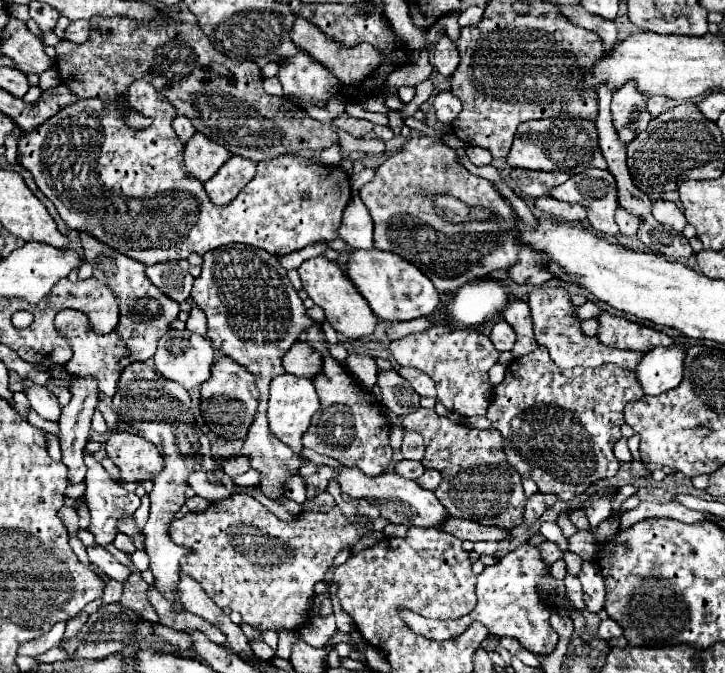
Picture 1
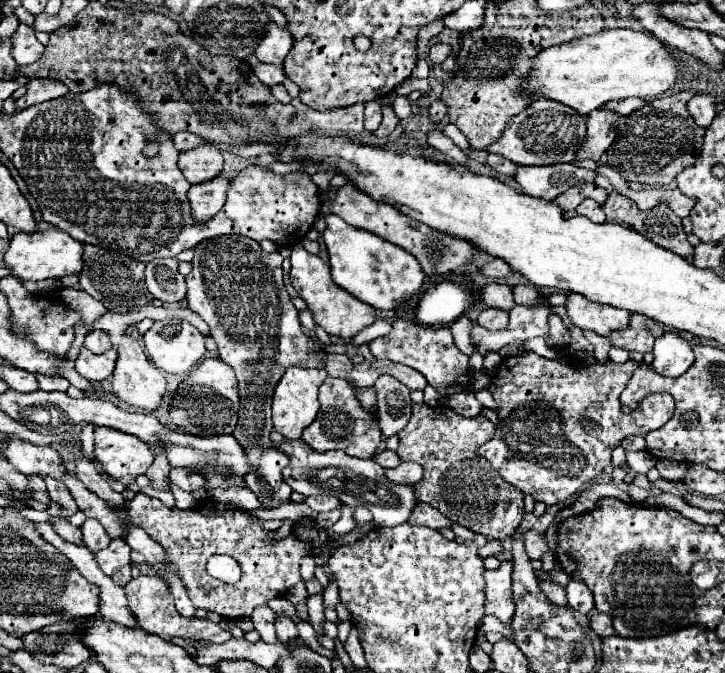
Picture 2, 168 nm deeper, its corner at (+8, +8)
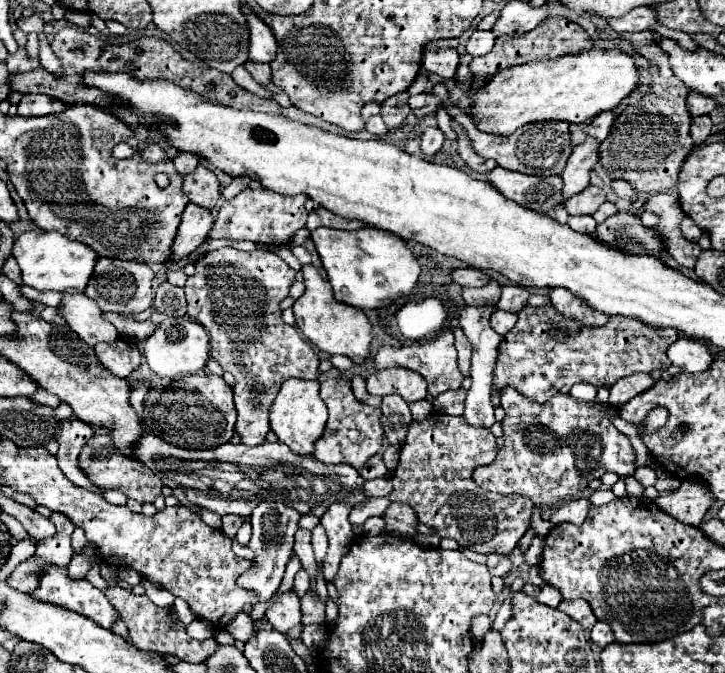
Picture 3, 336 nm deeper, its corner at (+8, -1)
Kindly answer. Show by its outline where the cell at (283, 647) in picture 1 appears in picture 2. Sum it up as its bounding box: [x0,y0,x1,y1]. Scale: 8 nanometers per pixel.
[250,605,278,643]

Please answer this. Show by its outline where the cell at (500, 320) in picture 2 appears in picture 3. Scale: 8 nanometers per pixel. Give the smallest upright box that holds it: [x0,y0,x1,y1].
[490,310,518,336]

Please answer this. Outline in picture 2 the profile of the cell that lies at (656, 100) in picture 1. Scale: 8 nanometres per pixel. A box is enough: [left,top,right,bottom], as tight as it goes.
[606,99,646,115]

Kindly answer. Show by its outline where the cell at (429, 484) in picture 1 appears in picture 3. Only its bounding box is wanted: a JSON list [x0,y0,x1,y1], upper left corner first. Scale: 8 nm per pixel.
[362,478,392,496]

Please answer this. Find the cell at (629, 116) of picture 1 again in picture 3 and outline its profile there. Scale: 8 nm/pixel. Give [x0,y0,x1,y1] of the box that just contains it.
[560,138,598,202]

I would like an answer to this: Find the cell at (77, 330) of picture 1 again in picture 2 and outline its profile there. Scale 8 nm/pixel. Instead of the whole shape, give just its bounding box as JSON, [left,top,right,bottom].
[84,329,112,353]

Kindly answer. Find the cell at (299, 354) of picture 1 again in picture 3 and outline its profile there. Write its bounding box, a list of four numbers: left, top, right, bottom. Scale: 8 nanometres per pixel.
[366,366,426,402]

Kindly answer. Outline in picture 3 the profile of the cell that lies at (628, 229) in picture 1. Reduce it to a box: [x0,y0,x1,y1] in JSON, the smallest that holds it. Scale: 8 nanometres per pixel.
[564,186,604,214]

